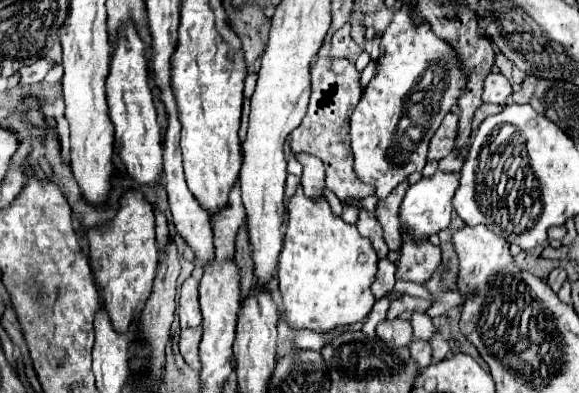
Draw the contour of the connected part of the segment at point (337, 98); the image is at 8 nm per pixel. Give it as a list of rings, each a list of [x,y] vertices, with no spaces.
[[[317,57],[311,67],[311,101],[307,115],[303,117],[301,125],[291,131],[289,147],[293,153],[307,153],[315,155],[325,163],[327,171],[327,187],[339,199],[365,199],[367,195],[375,195],[375,187],[363,183],[353,169],[351,147],[349,147],[349,117],[355,109],[357,101],[361,99],[359,89],[359,71],[347,59],[335,57]]]

